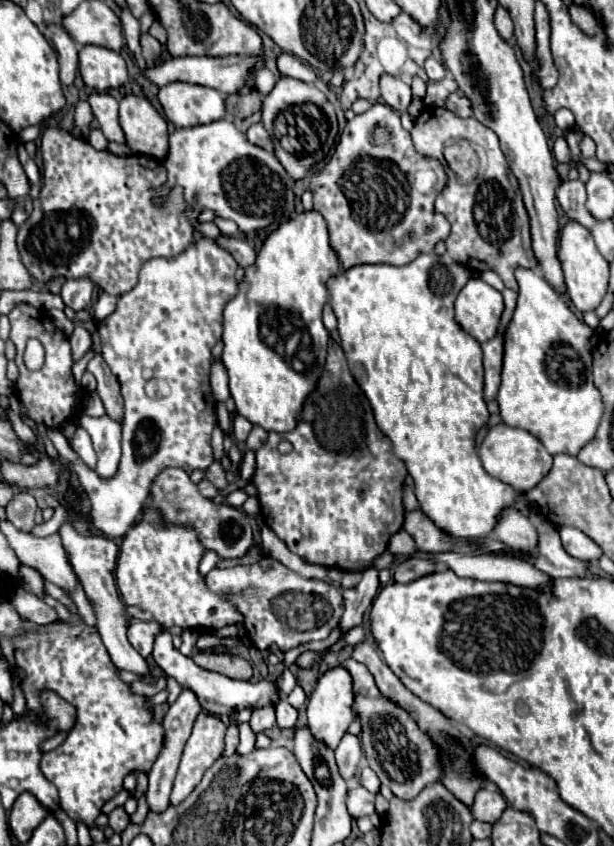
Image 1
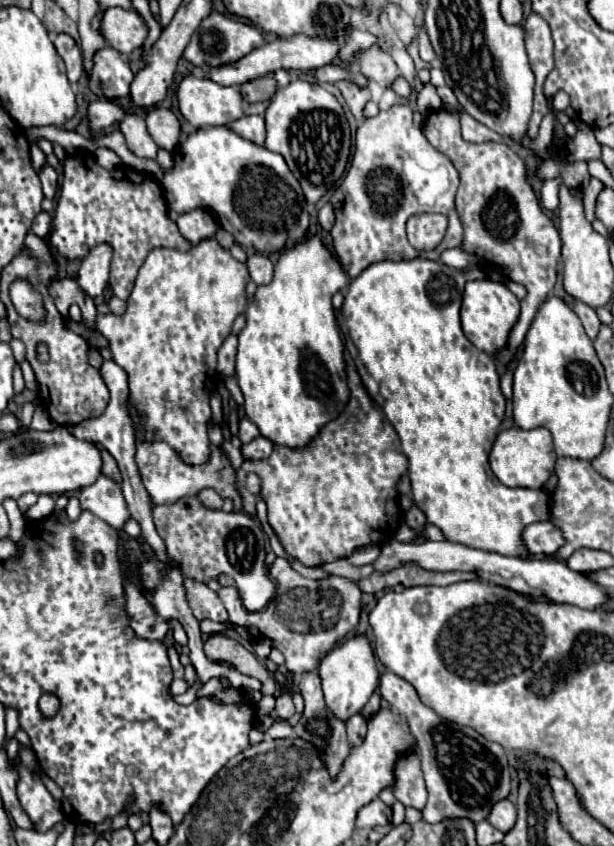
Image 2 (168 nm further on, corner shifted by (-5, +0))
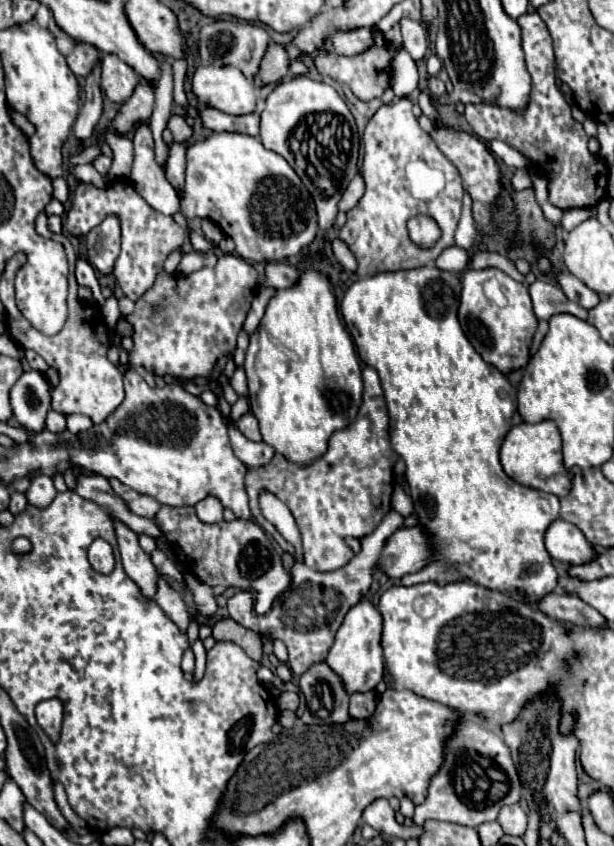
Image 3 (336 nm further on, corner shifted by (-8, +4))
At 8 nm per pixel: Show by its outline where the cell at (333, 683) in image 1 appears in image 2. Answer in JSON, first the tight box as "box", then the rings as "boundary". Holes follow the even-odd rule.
{"box":[318,633,380,721],"boundary":[[[354,633],[352,637],[346,637],[340,647],[332,649],[324,657],[324,661],[320,663],[318,673],[322,677],[326,705],[342,721],[346,721],[352,713],[362,711],[362,707],[368,703],[370,695],[378,687],[378,679],[380,679],[380,673],[378,673],[378,667],[376,667],[376,657],[374,657],[370,639],[366,635],[358,635],[358,633]]]}

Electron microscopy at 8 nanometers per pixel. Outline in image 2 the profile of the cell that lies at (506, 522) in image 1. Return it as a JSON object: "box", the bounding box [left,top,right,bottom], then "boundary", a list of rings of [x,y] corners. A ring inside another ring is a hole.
{"box":[522,521,566,555],"boundary":[[[550,521],[528,525],[522,537],[532,555],[554,555],[566,543],[562,531]]]}

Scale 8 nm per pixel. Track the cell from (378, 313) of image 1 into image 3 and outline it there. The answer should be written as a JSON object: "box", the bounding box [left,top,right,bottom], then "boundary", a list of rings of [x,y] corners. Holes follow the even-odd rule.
{"box":[341,267,559,601],"boundary":[[[437,267],[387,271],[355,281],[341,305],[345,327],[353,337],[361,361],[379,373],[391,417],[391,445],[405,461],[415,513],[433,545],[433,563],[423,571],[405,575],[405,587],[435,581],[439,585],[471,579],[499,591],[525,591],[525,601],[539,601],[557,589],[557,569],[543,545],[543,533],[559,517],[557,497],[539,489],[523,487],[509,479],[499,463],[499,447],[511,429],[517,395],[499,369],[491,369],[467,341],[459,319],[459,273]]]}

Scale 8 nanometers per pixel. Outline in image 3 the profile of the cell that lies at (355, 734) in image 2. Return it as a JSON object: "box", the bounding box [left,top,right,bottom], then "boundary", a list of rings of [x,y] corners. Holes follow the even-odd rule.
{"box":[349,691,377,719],"boundary":[[[375,691],[353,693],[351,703],[349,703],[349,715],[353,719],[367,719],[375,711],[375,705],[377,705],[377,693]]]}

